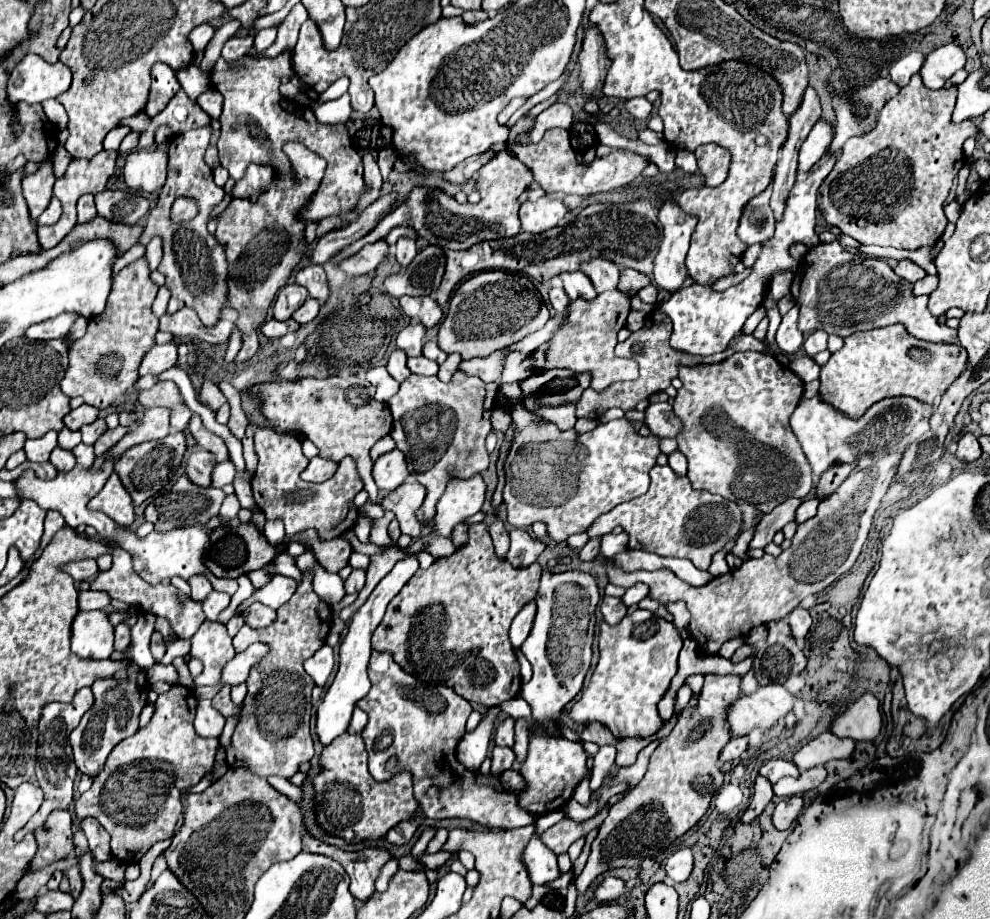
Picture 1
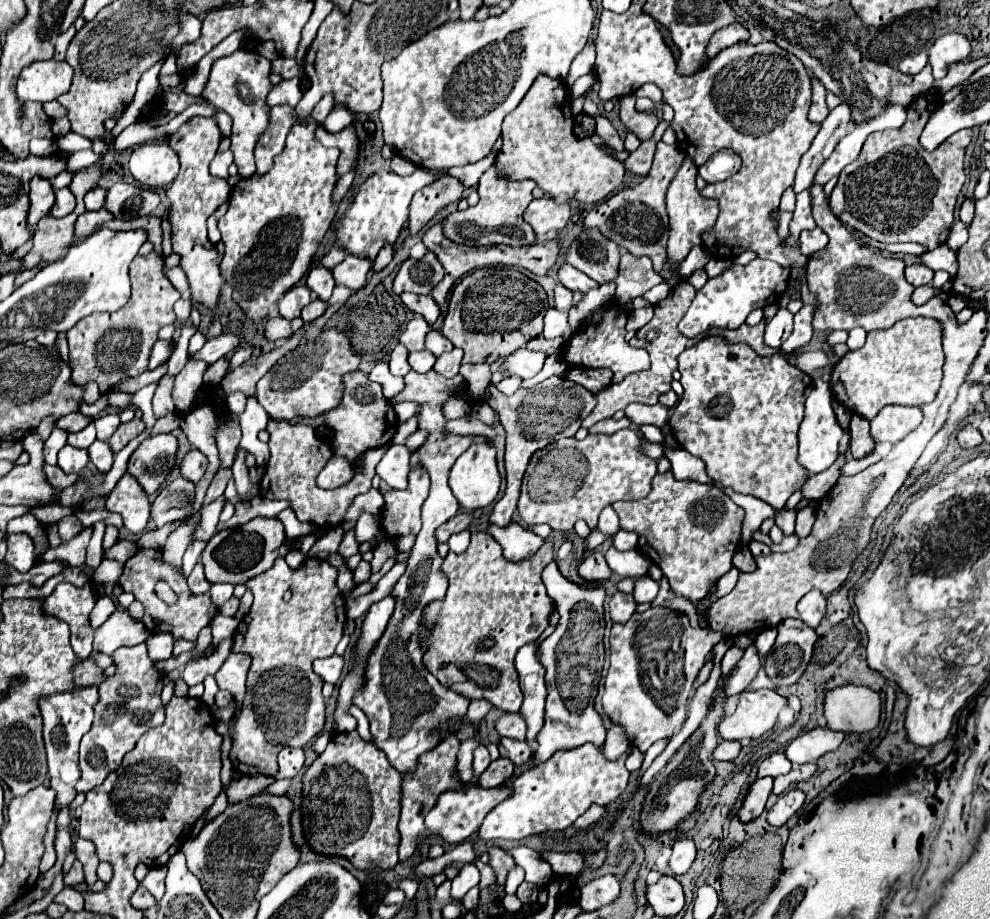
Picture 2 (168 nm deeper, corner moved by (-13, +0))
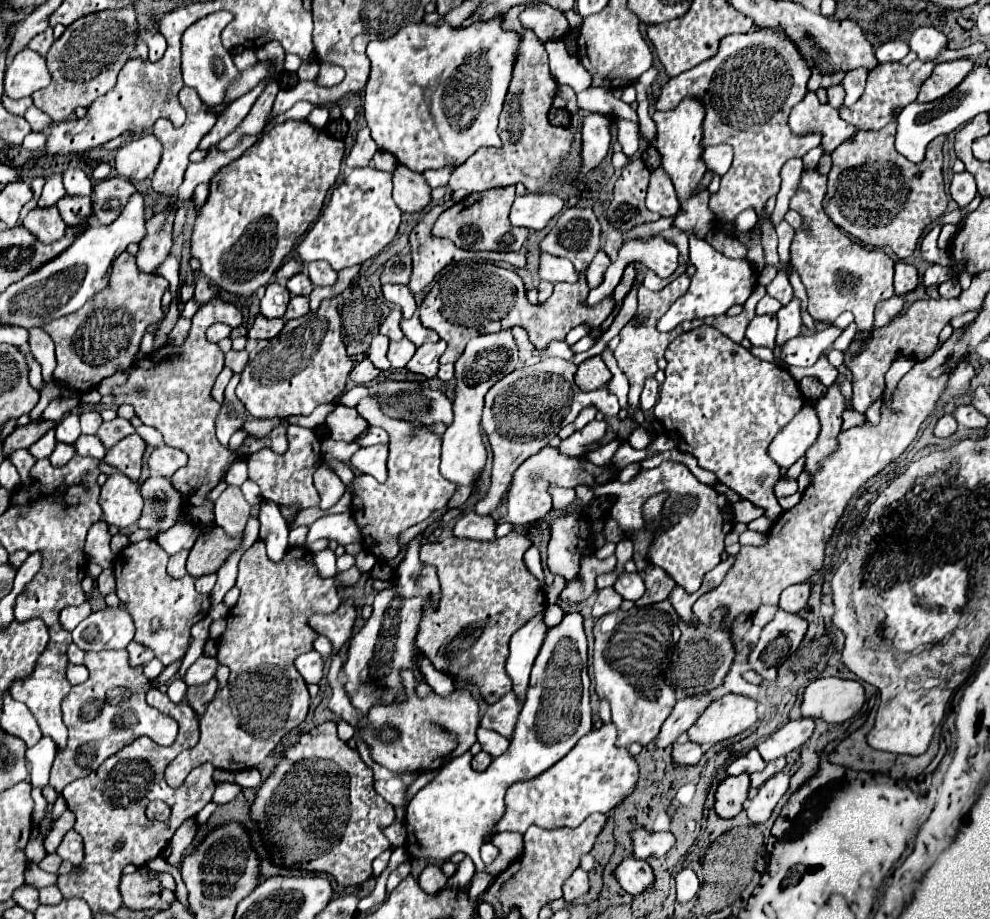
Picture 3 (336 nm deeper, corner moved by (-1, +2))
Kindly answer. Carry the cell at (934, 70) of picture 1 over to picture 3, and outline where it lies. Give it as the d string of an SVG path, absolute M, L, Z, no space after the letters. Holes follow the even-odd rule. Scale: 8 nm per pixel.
M920 27L910 37L910 49L924 63L934 61L946 47L948 47L948 37L934 27Z

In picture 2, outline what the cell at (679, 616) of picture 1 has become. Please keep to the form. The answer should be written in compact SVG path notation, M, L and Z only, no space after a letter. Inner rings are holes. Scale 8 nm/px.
M668 471L654 477L646 499L616 501L614 511L620 517L620 527L640 537L638 549L662 569L676 595L696 603L732 569L732 555L740 543L744 509L714 485L678 481L672 471Z

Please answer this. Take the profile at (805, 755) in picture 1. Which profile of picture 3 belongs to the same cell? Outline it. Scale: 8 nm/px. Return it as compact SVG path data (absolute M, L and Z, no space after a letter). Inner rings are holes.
M814 719L790 721L772 733L768 739L758 743L758 751L764 761L774 761L778 757L786 757L790 751L802 747L814 733Z

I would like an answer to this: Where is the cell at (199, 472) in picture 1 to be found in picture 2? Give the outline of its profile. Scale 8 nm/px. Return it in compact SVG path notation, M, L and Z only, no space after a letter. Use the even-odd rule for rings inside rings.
M192 449L186 453L186 457L180 463L180 475L192 483L198 483L204 475L206 469L206 457L202 457L202 453L198 453L198 449Z

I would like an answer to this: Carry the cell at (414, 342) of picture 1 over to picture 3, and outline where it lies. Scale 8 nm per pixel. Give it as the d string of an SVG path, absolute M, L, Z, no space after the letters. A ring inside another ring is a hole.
M394 309L394 311L386 317L386 321L380 325L380 333L386 335L388 339L392 339L392 341L400 341L400 339L404 337L404 333L402 333L402 329L400 329L400 321L402 321L402 313L400 313L398 309Z

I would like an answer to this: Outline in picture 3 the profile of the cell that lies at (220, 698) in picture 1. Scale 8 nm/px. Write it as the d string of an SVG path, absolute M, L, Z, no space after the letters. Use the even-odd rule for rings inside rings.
M212 679L210 683L206 683L206 685L202 685L202 687L190 687L188 693L186 693L192 709L194 709L198 715L202 715L202 713L206 711L208 703L214 699L214 695L216 695L216 679Z

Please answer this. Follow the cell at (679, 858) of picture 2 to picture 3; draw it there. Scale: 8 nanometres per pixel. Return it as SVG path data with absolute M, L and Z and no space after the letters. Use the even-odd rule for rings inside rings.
M636 829L632 839L634 839L634 853L636 853L638 859L664 857L676 843L676 839L674 839L674 835L670 831L648 833L644 829Z

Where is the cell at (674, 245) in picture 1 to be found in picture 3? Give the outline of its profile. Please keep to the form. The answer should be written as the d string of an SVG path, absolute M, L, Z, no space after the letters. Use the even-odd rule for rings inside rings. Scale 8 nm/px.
M684 99L674 111L656 111L652 119L658 127L656 149L662 157L660 165L664 173L672 179L680 201L680 209L674 217L674 227L688 235L698 235L698 239L704 239L714 223L714 215L710 215L708 209L708 197L710 197L708 189L698 189L706 173L706 165L700 159L702 153L700 139L702 139L702 119L704 119L702 103L698 103L696 99Z

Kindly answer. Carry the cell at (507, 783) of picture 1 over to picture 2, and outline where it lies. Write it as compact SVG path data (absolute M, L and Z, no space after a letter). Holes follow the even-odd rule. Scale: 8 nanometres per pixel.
M496 759L496 761L492 761L490 763L490 767L482 773L482 777L480 777L480 785L482 787L496 787L496 785L500 785L500 783L504 783L504 781L508 781L510 777L512 777L512 773L514 773L514 763L510 761L510 759Z

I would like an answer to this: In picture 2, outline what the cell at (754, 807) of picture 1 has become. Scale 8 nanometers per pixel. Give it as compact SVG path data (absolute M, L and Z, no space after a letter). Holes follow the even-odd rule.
M762 777L762 779L756 779L748 793L744 795L742 799L742 807L738 809L738 817L742 823L748 823L752 819L756 819L762 811L764 811L764 805L766 805L766 799L768 795L772 793L772 777Z

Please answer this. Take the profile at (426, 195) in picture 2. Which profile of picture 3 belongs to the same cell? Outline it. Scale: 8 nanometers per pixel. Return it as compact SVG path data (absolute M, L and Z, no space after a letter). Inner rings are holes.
M398 165L394 171L394 201L402 213L418 213L432 203L432 189L420 173Z

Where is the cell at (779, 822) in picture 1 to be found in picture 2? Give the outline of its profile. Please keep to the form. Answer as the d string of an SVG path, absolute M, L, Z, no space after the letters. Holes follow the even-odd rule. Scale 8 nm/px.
M790 789L780 795L776 805L766 813L766 821L774 827L782 827L804 803L804 793L800 789Z

